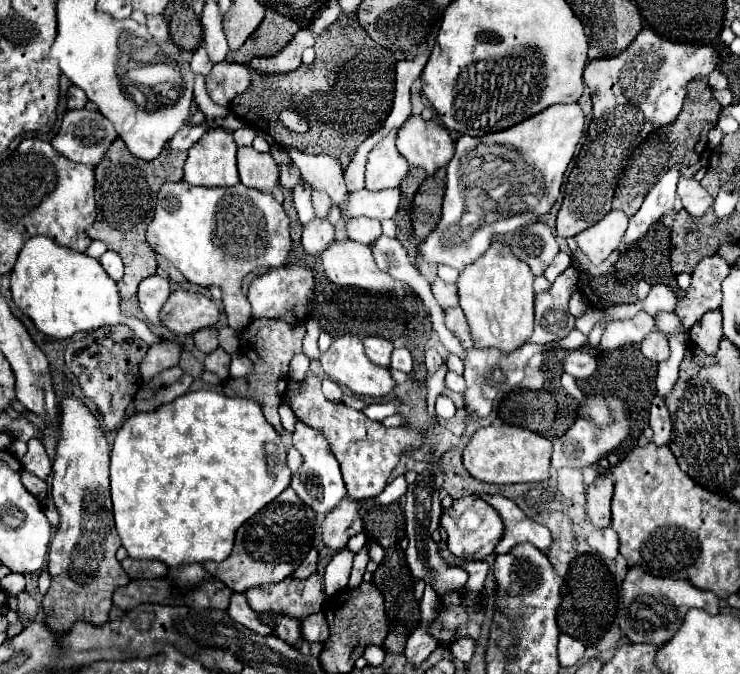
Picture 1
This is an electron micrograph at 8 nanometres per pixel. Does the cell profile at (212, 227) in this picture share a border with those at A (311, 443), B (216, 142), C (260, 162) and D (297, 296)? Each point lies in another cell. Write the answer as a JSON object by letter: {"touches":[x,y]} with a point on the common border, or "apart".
{"A":"apart","B":{"touches":[208,186]},"C":{"touches":[254,188]},"D":{"touches":[250,305]}}

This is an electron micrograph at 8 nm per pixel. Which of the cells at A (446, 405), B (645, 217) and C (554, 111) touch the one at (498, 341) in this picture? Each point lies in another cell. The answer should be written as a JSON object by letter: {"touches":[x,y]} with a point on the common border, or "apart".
{"A":"apart","B":"apart","C":{"touches":[481,253]}}

